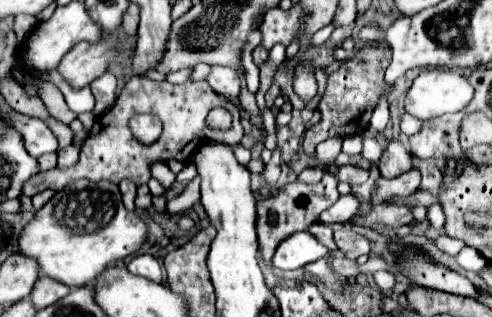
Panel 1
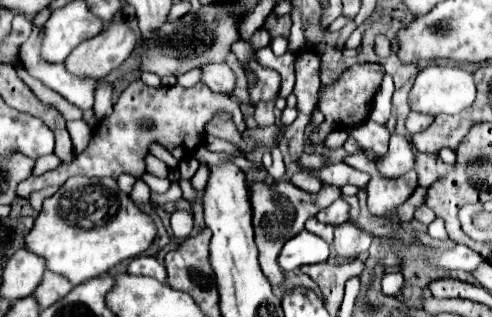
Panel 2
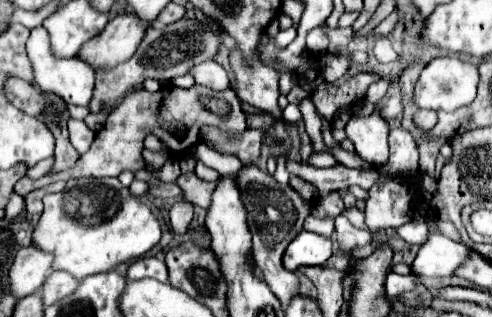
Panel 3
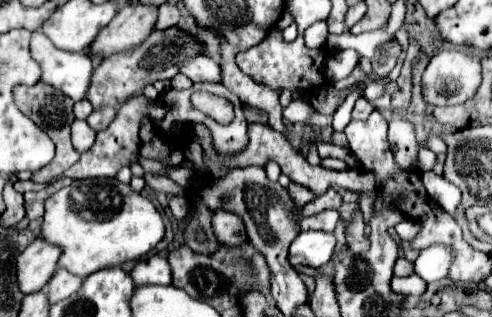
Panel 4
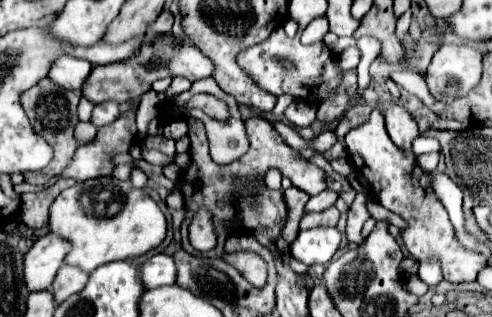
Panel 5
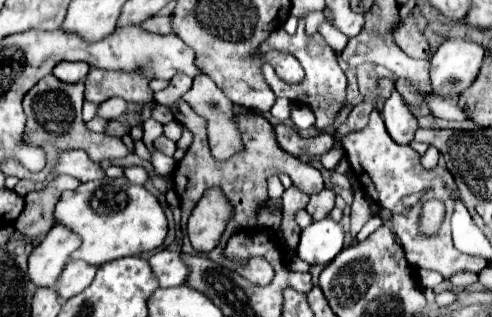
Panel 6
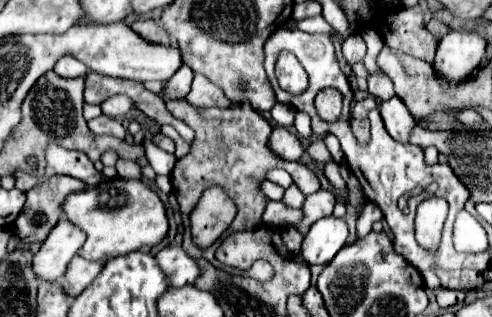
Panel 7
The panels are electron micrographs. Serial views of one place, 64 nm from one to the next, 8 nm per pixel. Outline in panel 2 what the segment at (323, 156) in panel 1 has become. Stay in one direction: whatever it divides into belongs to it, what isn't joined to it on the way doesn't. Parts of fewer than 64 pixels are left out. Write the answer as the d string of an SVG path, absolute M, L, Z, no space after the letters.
M336 130L336 132L332 132L326 140L324 140L324 146L328 148L328 150L336 150L336 148L342 148L342 144L346 142L346 138L348 138L348 134L346 134L346 130Z

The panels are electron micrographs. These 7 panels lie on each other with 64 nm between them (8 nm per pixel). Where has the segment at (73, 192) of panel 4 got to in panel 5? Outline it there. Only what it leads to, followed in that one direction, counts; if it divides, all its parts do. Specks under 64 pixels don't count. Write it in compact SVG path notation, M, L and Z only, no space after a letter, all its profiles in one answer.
M108 176L76 182L72 188L60 192L50 206L48 230L72 244L72 250L64 258L68 266L92 272L102 264L138 258L158 248L166 236L166 218L144 190L132 188L126 192L126 182Z

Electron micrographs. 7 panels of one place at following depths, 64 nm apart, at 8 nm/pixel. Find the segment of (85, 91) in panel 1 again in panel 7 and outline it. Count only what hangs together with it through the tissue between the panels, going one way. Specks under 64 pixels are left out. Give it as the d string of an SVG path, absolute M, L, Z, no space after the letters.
M66 54L66 56L62 56L62 58L56 62L54 72L56 72L58 76L62 76L62 78L78 78L78 76L86 76L88 68L86 68L82 62L78 62L74 56Z

